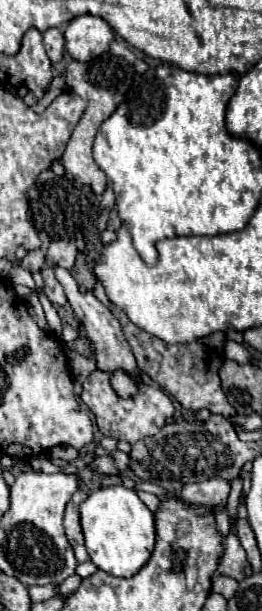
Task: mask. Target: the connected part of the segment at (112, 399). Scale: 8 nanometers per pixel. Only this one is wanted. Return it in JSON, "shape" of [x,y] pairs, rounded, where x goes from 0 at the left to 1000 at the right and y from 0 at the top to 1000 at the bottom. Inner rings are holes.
{"shape":[[[355,607],[324,627],[317,627],[317,643],[309,643],[309,653],[317,660],[355,673],[363,679],[363,692],[378,699],[378,705],[401,712],[401,715],[431,715],[447,722],[485,722],[485,725],[523,725],[553,715],[576,715],[592,712],[630,692],[637,686],[660,682],[660,660],[653,653],[599,633],[576,633],[561,627],[531,627],[531,643],[523,650],[508,653],[454,653],[424,630],[416,630],[416,620],[424,614],[416,610],[393,610],[393,607]]]}

